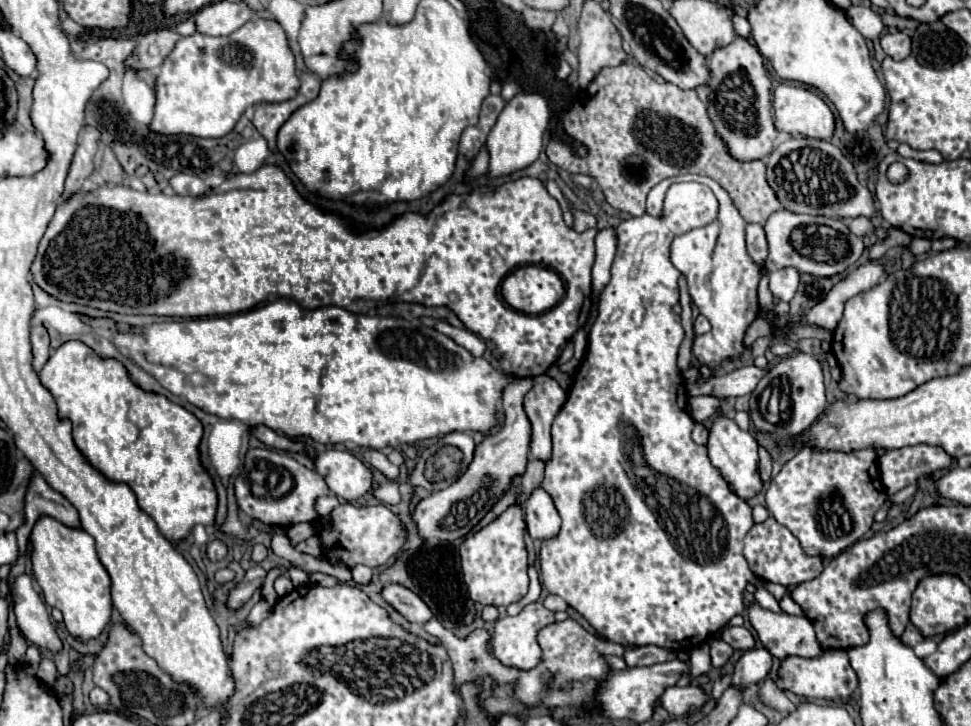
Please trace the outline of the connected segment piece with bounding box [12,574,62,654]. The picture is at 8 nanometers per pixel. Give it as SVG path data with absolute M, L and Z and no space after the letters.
M28 574L16 578L16 584L12 588L12 598L14 598L16 620L26 640L36 644L38 648L50 650L52 654L62 652L62 640L58 638L54 624L50 622L46 604L34 592L32 578Z

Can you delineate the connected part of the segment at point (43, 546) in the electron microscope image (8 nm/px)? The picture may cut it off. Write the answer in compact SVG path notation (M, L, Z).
M46 516L36 520L28 538L32 544L32 572L42 588L46 604L64 614L64 624L72 636L82 642L96 638L110 624L112 600L110 578L98 560L94 538L86 530L70 530L70 526L62 526L62 522L54 522L54 518Z

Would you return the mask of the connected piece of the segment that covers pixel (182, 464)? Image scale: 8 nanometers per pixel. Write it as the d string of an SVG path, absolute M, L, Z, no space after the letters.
M68 340L60 348L52 350L46 366L40 370L40 380L56 398L60 416L72 420L72 436L78 450L108 480L128 484L138 498L138 506L152 516L168 540L184 538L194 524L214 524L218 496L208 472L198 460L202 424L192 412L170 402L162 394L142 390L132 382L120 360L102 358L80 340Z

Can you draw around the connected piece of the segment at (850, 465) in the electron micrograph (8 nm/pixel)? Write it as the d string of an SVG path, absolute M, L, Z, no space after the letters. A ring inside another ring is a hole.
M800 450L782 466L778 476L772 478L766 492L766 506L774 518L800 540L806 554L820 558L834 558L858 542L874 524L874 514L884 500L886 492L878 474L876 450L854 450L854 454L838 454L838 450ZM830 494L838 494L838 498L846 502L850 518L854 518L854 530L850 530L846 538L826 538L826 534L818 530L818 522L814 522L818 498L830 498Z

